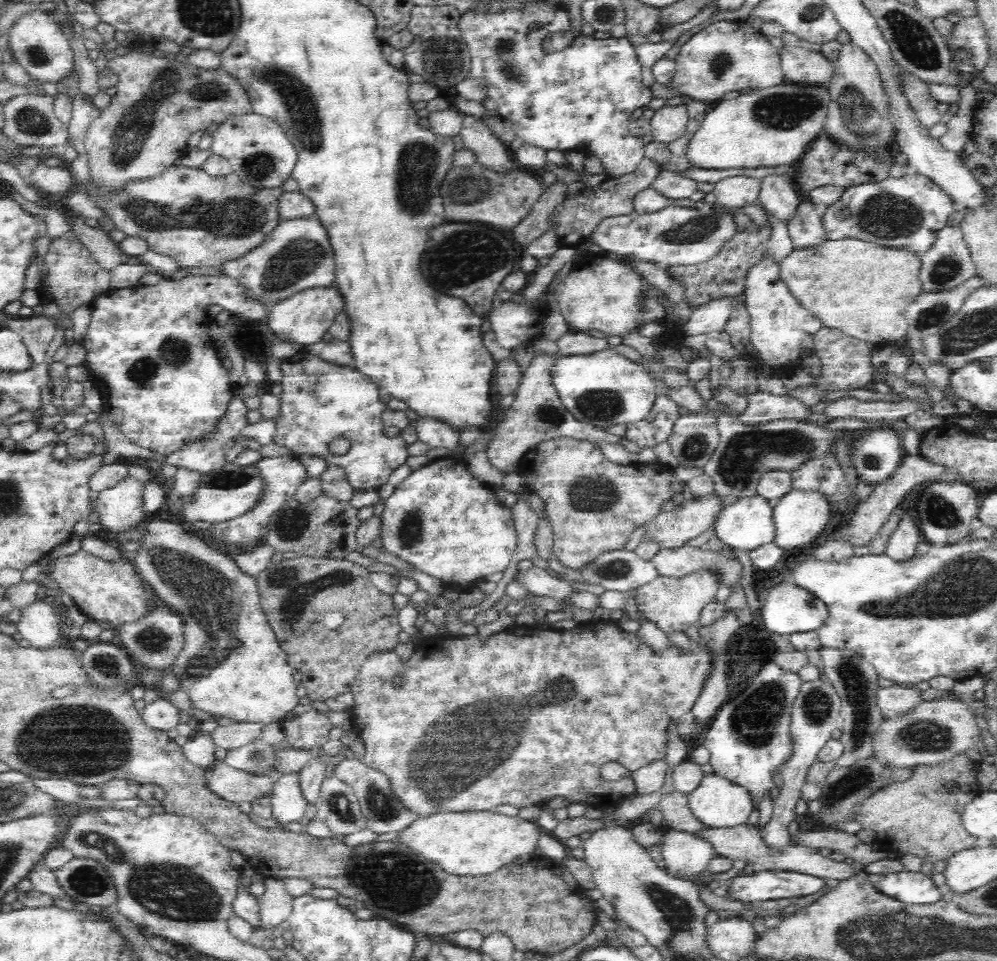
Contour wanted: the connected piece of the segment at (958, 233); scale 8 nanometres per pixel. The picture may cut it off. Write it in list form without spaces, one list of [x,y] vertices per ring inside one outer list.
[[[944,226],[938,230],[936,240],[925,253],[920,254],[921,271],[919,274],[922,283],[922,292],[944,292],[952,290],[976,275],[971,252],[966,244],[965,235],[959,226]]]

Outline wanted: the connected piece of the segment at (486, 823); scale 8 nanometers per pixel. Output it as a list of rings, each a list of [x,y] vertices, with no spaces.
[[[495,810],[439,812],[417,818],[399,833],[397,842],[421,854],[426,860],[436,862],[448,874],[483,877],[524,854],[532,856],[538,838],[544,832],[535,820],[528,821],[518,815],[502,815]]]

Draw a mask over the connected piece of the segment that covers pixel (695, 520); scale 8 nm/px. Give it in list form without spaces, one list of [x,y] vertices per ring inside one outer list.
[[[714,494],[678,505],[672,512],[661,512],[648,524],[645,540],[656,540],[660,549],[687,545],[704,534],[724,509],[721,497]]]

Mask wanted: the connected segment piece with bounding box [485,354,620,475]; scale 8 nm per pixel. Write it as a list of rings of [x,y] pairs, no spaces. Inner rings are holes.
[[[535,355],[523,372],[512,405],[506,410],[503,420],[493,425],[493,435],[485,444],[490,469],[500,470],[504,475],[516,473],[520,470],[522,460],[528,451],[537,444],[556,437],[570,437],[577,441],[590,441],[594,444],[619,443],[619,436],[610,434],[606,429],[576,420],[576,417],[562,406],[558,393],[552,386],[551,368],[555,362],[554,356]]]

